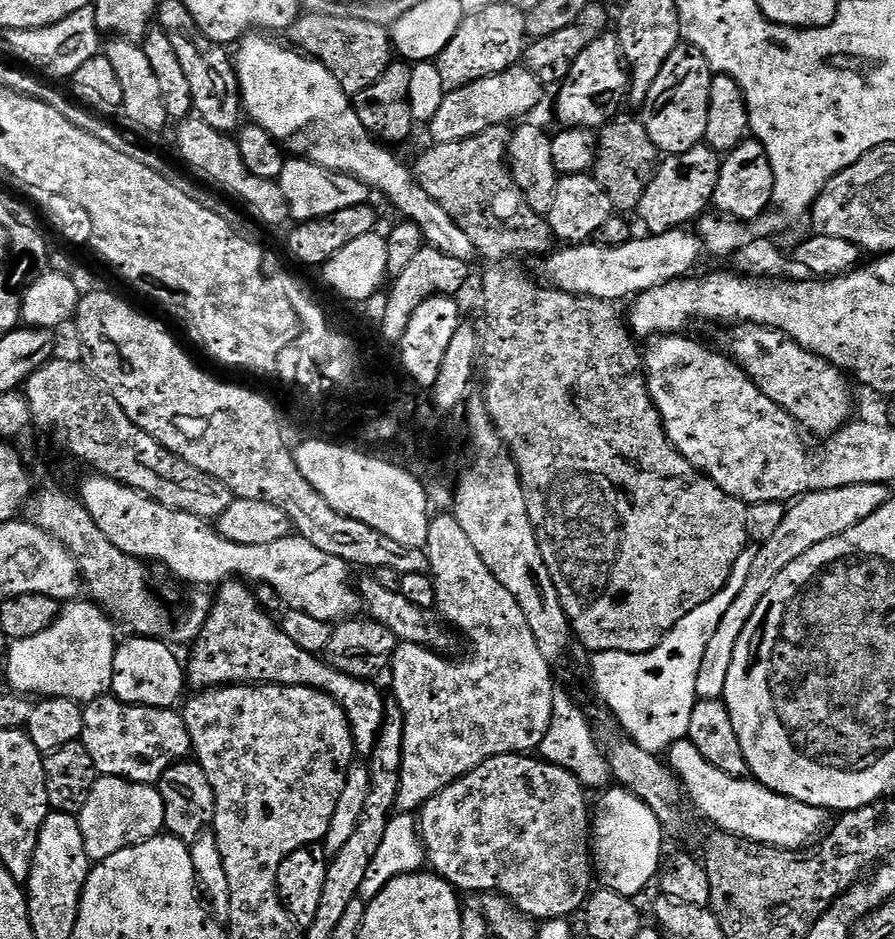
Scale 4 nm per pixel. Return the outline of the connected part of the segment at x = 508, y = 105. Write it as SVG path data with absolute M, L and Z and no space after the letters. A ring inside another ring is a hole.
M511 71L498 72L481 80L470 82L458 90L447 93L444 101L436 104L436 113L426 124L432 144L458 142L483 132L499 129L499 124L508 124L536 108L540 100L540 88L536 84L516 84Z

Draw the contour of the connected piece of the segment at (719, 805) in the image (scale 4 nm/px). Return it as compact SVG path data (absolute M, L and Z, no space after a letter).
M687 738L676 741L668 749L666 764L671 769L672 775L682 785L687 799L688 796L692 799L693 806L713 824L711 826L713 829L752 841L755 844L800 850L808 844L807 840L820 827L821 829L825 827L825 809L786 798L751 778L727 776L714 765L706 763L702 754L694 750L694 746Z

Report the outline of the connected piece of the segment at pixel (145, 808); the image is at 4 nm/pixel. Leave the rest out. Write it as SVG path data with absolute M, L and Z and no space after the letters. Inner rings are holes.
M97 775L95 779L87 785L78 811L79 839L92 862L110 858L110 854L118 854L118 850L126 850L131 844L157 835L158 824L156 828L152 821L152 807L157 807L158 800L151 787L113 776Z

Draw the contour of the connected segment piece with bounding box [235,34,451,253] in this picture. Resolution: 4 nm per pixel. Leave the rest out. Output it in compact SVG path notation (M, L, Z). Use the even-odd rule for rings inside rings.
M245 35L235 49L236 84L240 87L240 100L244 103L245 114L257 124L255 127L269 141L277 140L285 144L293 157L308 160L327 172L349 176L369 189L377 188L404 215L401 217L415 225L421 241L427 247L449 253L450 236L446 232L447 227L438 219L441 208L417 184L415 173L410 171L409 165L407 168L399 164L392 156L380 156L374 145L363 140L363 135L356 136L353 117L349 113L347 116L343 106L336 101L337 89L322 65L264 36L267 35Z

